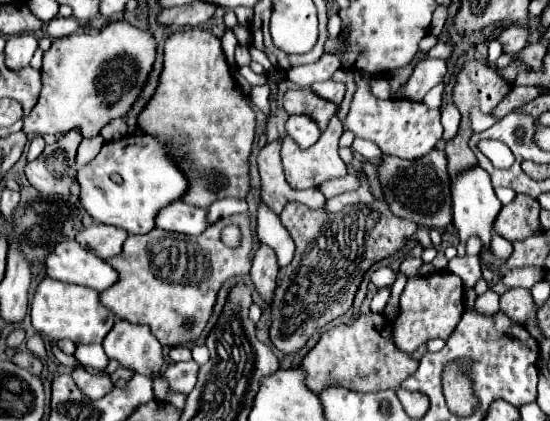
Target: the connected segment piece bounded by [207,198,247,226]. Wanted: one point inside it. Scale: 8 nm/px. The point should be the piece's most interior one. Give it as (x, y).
(229, 206)

